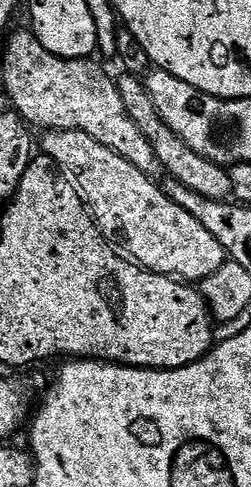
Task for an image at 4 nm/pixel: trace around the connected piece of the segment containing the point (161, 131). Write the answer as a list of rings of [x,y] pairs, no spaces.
[[[124,75],[124,78],[116,81],[116,86],[122,95],[122,103],[130,119],[138,123],[138,131],[142,131],[150,147],[154,147],[154,155],[160,161],[160,169],[168,172],[169,178],[182,183],[184,187],[190,187],[190,191],[198,191],[198,195],[206,195],[206,199],[217,200],[232,197],[232,184],[228,169],[195,153],[178,135],[174,135],[174,131],[170,131],[170,127],[166,127],[162,115],[158,115],[158,107],[154,107],[154,99],[150,99],[147,84],[139,76]]]

